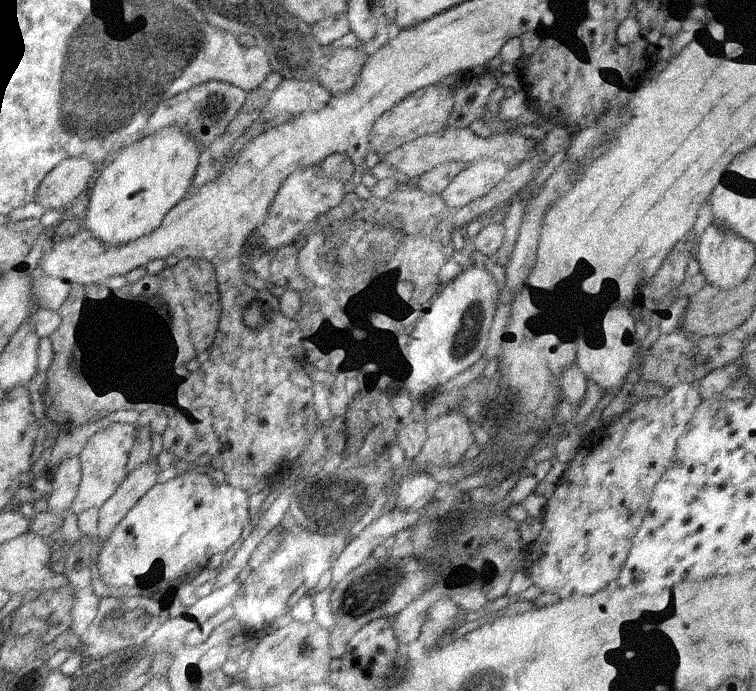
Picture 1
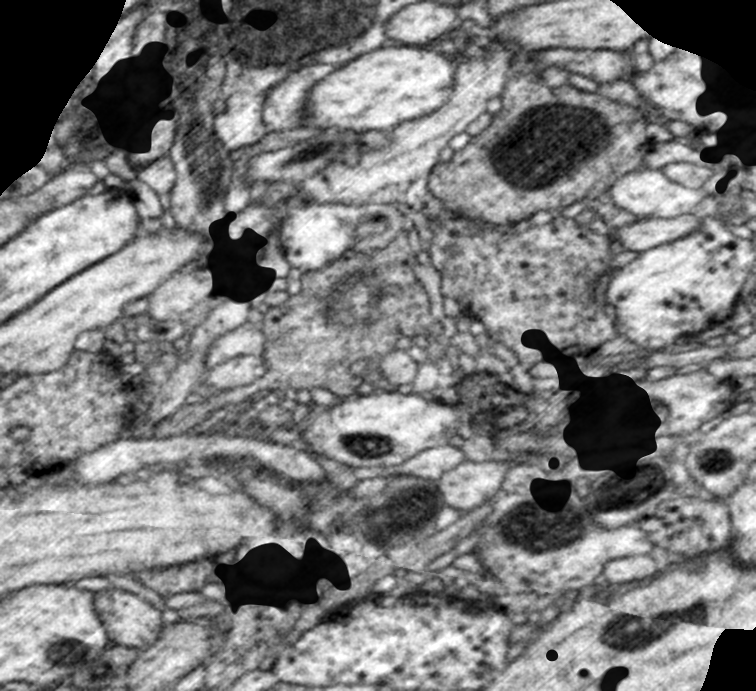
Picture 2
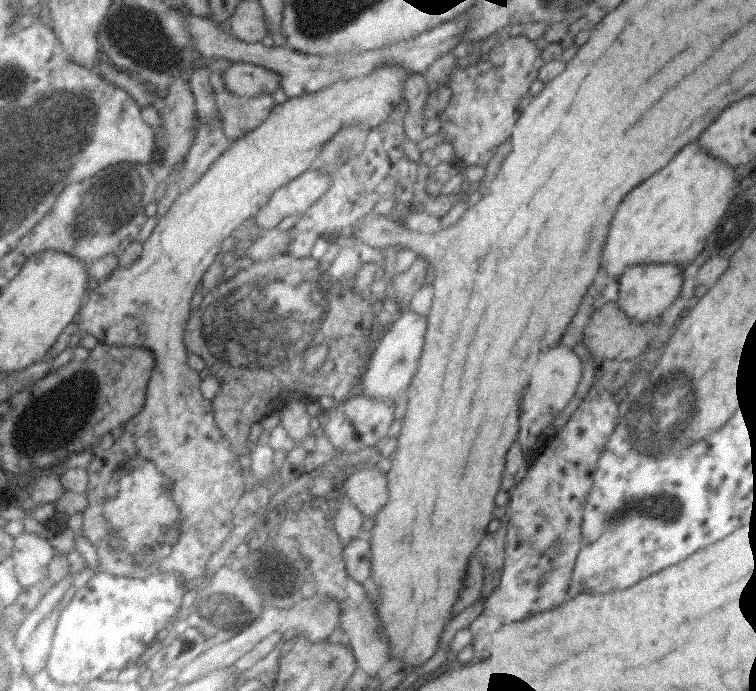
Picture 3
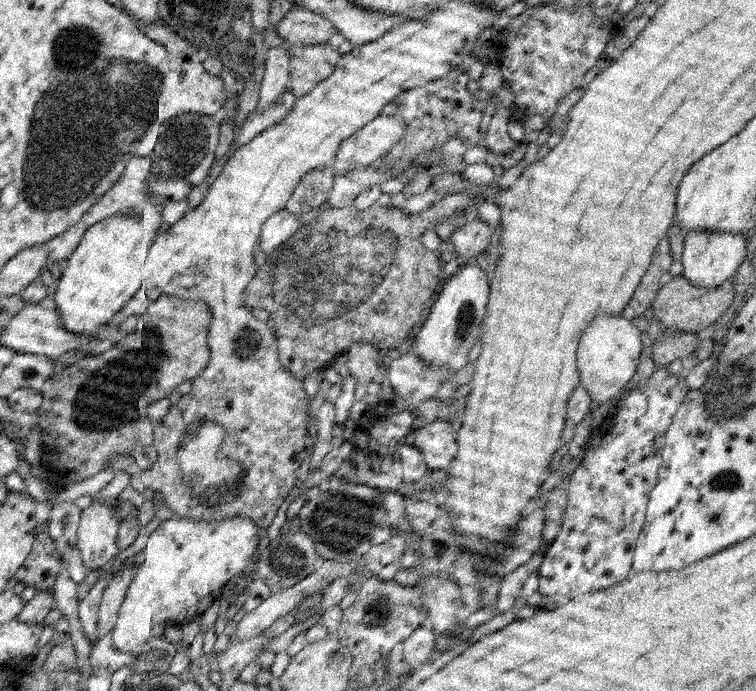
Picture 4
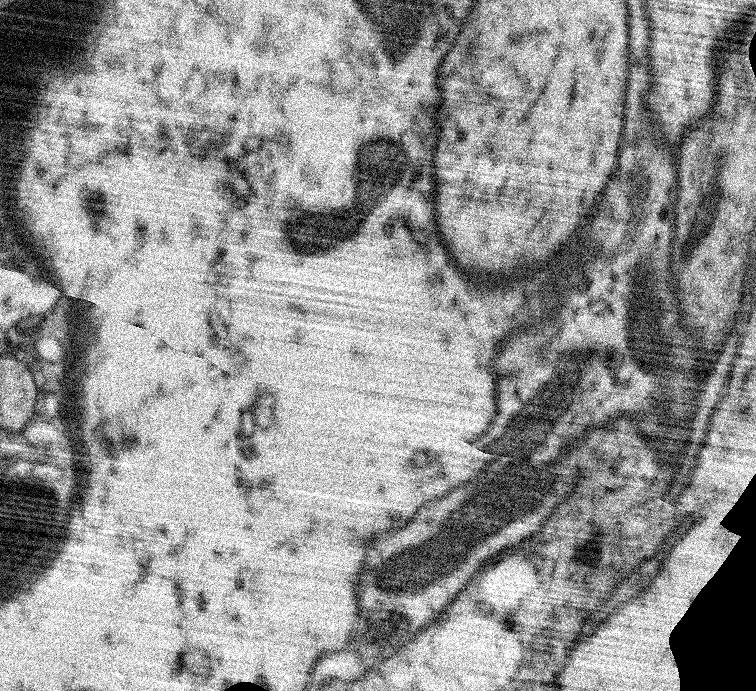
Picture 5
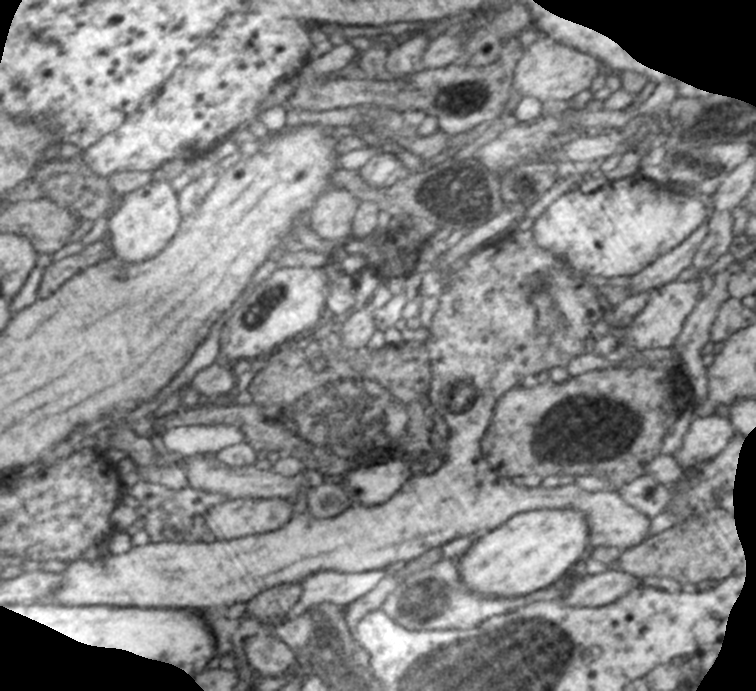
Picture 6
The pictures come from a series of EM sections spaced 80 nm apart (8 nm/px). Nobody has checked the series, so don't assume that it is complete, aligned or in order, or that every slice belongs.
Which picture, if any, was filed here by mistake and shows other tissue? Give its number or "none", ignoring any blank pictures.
5

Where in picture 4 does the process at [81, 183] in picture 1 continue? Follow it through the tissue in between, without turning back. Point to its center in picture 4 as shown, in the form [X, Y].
[28, 263]

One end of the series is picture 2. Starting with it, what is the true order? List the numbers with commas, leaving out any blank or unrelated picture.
2, 1, 6, 4, 3

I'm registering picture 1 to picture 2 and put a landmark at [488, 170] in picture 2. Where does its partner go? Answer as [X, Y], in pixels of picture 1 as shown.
[167, 307]

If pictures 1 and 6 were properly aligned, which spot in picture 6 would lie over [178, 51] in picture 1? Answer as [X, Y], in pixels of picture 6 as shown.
[428, 671]

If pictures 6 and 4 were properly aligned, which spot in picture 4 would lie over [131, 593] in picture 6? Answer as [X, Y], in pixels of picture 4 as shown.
[446, 16]

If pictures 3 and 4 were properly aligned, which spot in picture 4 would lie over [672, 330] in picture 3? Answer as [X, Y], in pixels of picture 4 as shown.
[735, 306]

